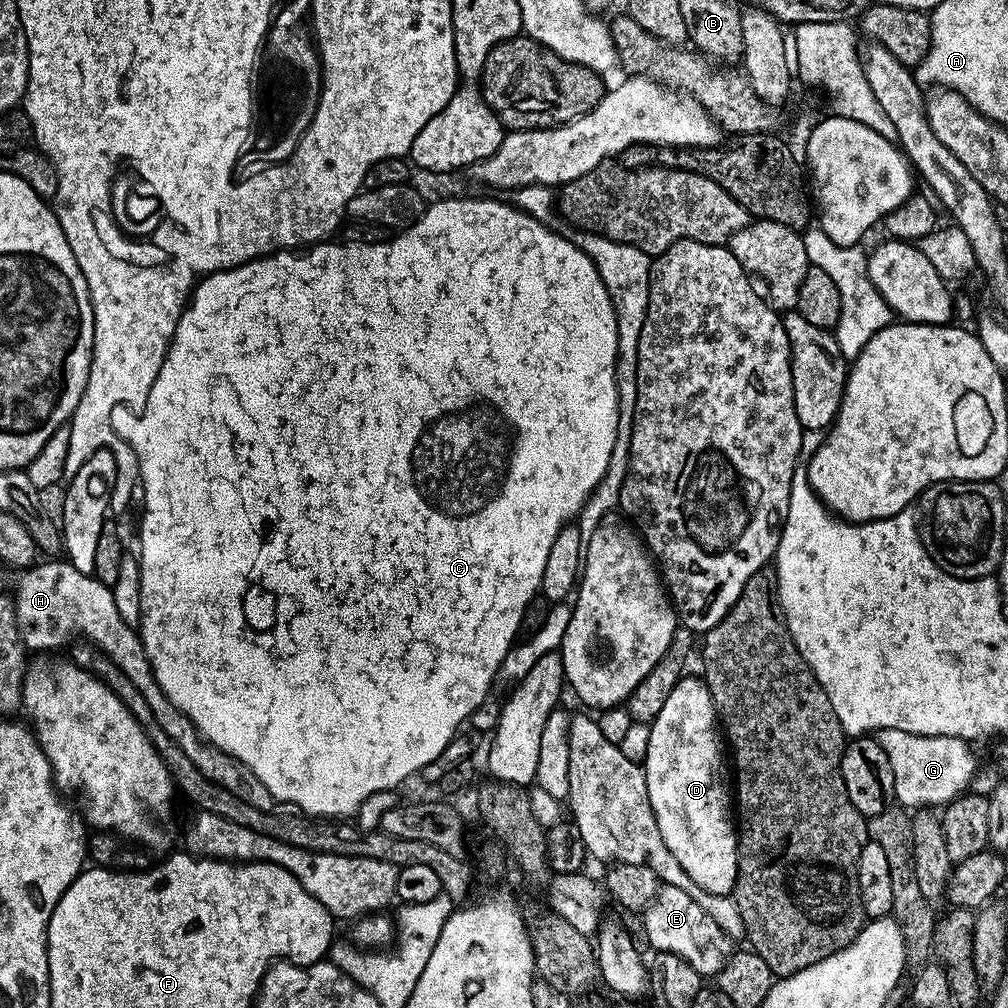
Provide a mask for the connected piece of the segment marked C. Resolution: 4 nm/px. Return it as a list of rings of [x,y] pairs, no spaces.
[[[456,196],[456,197],[454,197],[454,198],[453,198],[453,200],[436,200],[436,201],[434,201],[434,202],[433,202],[433,204],[432,204],[432,201],[431,201],[431,203],[429,203],[429,204],[428,204],[428,205],[427,205],[427,207],[425,207],[425,210],[424,210],[424,212],[423,212],[423,214],[421,214],[421,216],[420,216],[420,217],[419,217],[419,218],[418,218],[418,220],[417,220],[417,221],[415,221],[415,222],[414,222],[414,223],[413,223],[413,224],[412,224],[412,225],[410,225],[410,226],[409,226],[409,227],[408,227],[408,228],[406,228],[406,229],[403,229],[403,230],[400,230],[400,231],[397,231],[397,232],[396,232],[396,233],[395,233],[395,235],[393,235],[393,236],[392,236],[392,237],[391,237],[391,238],[387,238],[387,239],[386,239],[386,240],[384,240],[384,241],[382,241],[382,242],[380,242],[380,243],[378,243],[378,244],[363,244],[363,243],[360,243],[360,244],[348,244],[348,243],[343,243],[343,242],[336,242],[336,244],[332,244],[332,243],[333,243],[333,242],[321,242],[321,243],[319,243],[319,244],[313,244],[313,245],[311,245],[311,246],[308,246],[308,247],[305,247],[305,248],[304,248],[304,249],[303,249],[303,250],[281,250],[281,251],[278,251],[278,252],[273,252],[273,253],[272,253],[272,255],[271,255],[271,256],[262,256],[262,257],[260,257],[260,259],[258,259],[258,260],[249,260],[249,261],[248,261],[248,263],[246,263],[246,264],[238,264],[238,265],[236,265],[236,267],[234,267],[234,268],[226,268],[226,269],[224,269],[224,271],[222,271],[222,272],[214,272],[214,273],[211,273],[211,274],[208,274],[208,275],[205,275],[205,276],[204,276],[204,277],[203,277],[203,279],[201,279],[201,280],[200,280],[200,281],[199,281],[199,283],[197,283],[197,284],[196,284],[196,285],[195,285],[195,287],[193,287],[193,289],[192,289],[192,291],[191,291],[191,293],[190,293],[190,303],[189,303],[189,304],[188,304],[188,305],[187,305],[187,307],[185,307],[185,309],[184,309],[184,312],[183,312],[183,314],[181,314],[181,315],[180,315],[180,321],[179,321],[179,322],[178,322],[178,326],[177,326],[177,327],[176,327],[176,332],[175,332],[175,334],[174,334],[174,335],[173,335],[173,336],[172,336],[172,342],[171,342],[171,344],[169,344],[169,345],[168,345],[168,353],[167,353],[167,354],[166,354],[166,358],[165,358],[165,359],[164,359],[164,361],[163,361],[163,362],[162,362],[162,366],[161,366],[161,367],[160,367],[160,369],[159,369],[159,370],[158,370],[158,378],[154,378],[154,386],[150,386],[150,398],[146,398],[146,406],[145,406],[145,407],[144,407],[144,408],[142,408],[142,409],[139,409],[139,412],[138,412],[138,415],[137,415],[137,416],[140,416],[140,417],[138,417],[138,418],[137,418],[137,420],[136,420],[136,425],[134,425],[134,426],[133,426],[133,428],[132,428],[132,433],[130,433],[130,434],[129,434],[129,436],[126,436],[126,440],[127,440],[127,443],[129,443],[129,444],[131,444],[131,446],[132,446],[132,453],[133,453],[133,454],[134,454],[134,455],[136,455],[136,464],[137,464],[137,466],[138,466],[138,467],[139,467],[139,468],[140,468],[140,474],[139,474],[139,477],[138,477],[138,484],[139,484],[139,487],[140,487],[140,488],[141,488],[141,489],[142,489],[142,492],[143,492],[143,488],[144,488],[144,517],[142,517],[142,518],[141,518],[141,520],[140,520],[140,624],[139,624],[139,623],[138,623],[138,635],[139,635],[139,638],[140,638],[140,640],[141,640],[141,642],[142,642],[142,643],[144,643],[144,649],[145,649],[145,650],[146,650],[146,654],[147,654],[147,655],[148,655],[148,657],[149,657],[149,658],[150,658],[150,666],[151,666],[151,667],[152,667],[152,669],[153,669],[153,670],[154,670],[154,678],[155,678],[155,679],[156,679],[156,681],[157,681],[157,682],[158,682],[158,686],[162,686],[162,694],[166,694],[166,698],[170,698],[170,702],[174,702],[174,706],[178,706],[178,710],[182,710],[182,714],[186,714],[186,718],[190,718],[190,722],[194,722],[194,726],[195,726],[195,727],[196,727],[196,729],[198,729],[198,730],[199,730],[199,731],[200,731],[200,735],[201,735],[201,736],[203,736],[203,737],[204,737],[204,739],[205,739],[205,740],[207,740],[207,741],[208,741],[208,743],[209,743],[209,744],[212,744],[212,745],[213,745],[213,746],[214,746],[214,747],[215,747],[215,748],[217,748],[217,749],[218,749],[218,750],[222,750],[222,751],[223,751],[223,752],[225,752],[225,753],[226,753],[226,754],[227,754],[227,756],[233,756],[233,757],[234,757],[234,758],[238,758],[238,762],[242,762],[242,763],[243,763],[243,764],[245,764],[245,765],[246,765],[246,766],[250,766],[250,770],[254,770],[254,774],[255,774],[255,776],[256,776],[256,777],[258,777],[258,779],[260,779],[260,780],[261,780],[261,781],[262,781],[262,783],[263,783],[263,784],[265,784],[265,785],[266,785],[266,786],[267,786],[267,787],[268,787],[268,789],[269,789],[269,790],[270,790],[270,794],[271,794],[271,795],[272,795],[272,799],[273,799],[273,801],[276,801],[276,802],[279,802],[279,803],[280,803],[280,800],[281,800],[281,802],[282,802],[282,803],[284,803],[284,804],[281,804],[281,805],[284,805],[284,806],[291,806],[291,807],[292,807],[292,808],[293,808],[293,809],[296,809],[296,810],[299,810],[299,811],[302,811],[302,812],[304,812],[304,813],[306,813],[306,814],[307,814],[307,815],[308,815],[308,816],[314,816],[314,817],[317,817],[317,818],[352,818],[352,815],[354,815],[354,814],[355,814],[355,812],[356,812],[356,815],[357,815],[357,813],[359,813],[359,812],[360,812],[360,811],[361,811],[361,809],[363,809],[363,807],[364,807],[364,803],[365,803],[365,802],[366,802],[366,798],[370,798],[370,797],[371,797],[371,796],[373,796],[373,795],[374,795],[374,794],[378,794],[378,793],[379,793],[379,792],[386,792],[386,791],[389,791],[389,790],[396,790],[396,789],[399,789],[399,787],[398,787],[398,786],[399,786],[399,784],[400,784],[400,783],[402,783],[402,782],[403,782],[403,780],[408,780],[408,779],[410,779],[410,778],[411,778],[411,776],[412,776],[412,775],[414,775],[414,776],[416,776],[416,775],[417,775],[417,774],[420,774],[420,773],[421,773],[421,772],[422,772],[422,770],[423,770],[423,768],[424,768],[424,767],[426,767],[426,766],[427,766],[427,765],[428,765],[428,764],[430,764],[430,763],[432,763],[432,762],[434,762],[434,760],[435,760],[435,759],[436,759],[436,758],[438,758],[438,756],[439,756],[439,755],[440,755],[440,754],[442,754],[442,752],[443,752],[443,751],[444,751],[444,750],[446,750],[446,746],[447,746],[447,744],[448,744],[448,743],[450,743],[450,742],[451,742],[451,740],[452,740],[452,739],[453,739],[453,738],[454,738],[454,737],[455,737],[455,736],[456,736],[456,735],[457,735],[457,733],[458,733],[458,732],[460,732],[460,731],[461,731],[461,729],[463,729],[463,728],[464,728],[464,727],[465,727],[465,724],[466,724],[466,721],[467,721],[467,720],[468,720],[468,719],[469,719],[469,717],[471,717],[471,715],[472,715],[472,712],[473,712],[473,710],[475,710],[475,708],[476,708],[476,707],[477,707],[477,706],[478,706],[478,705],[479,705],[479,704],[483,704],[483,703],[485,703],[485,701],[487,701],[487,700],[488,700],[488,699],[489,699],[489,696],[488,696],[488,691],[490,691],[490,690],[491,690],[491,688],[492,688],[492,684],[493,684],[493,685],[494,685],[494,681],[495,681],[495,680],[496,680],[496,679],[497,679],[497,672],[498,672],[498,670],[499,670],[499,668],[500,668],[500,667],[501,667],[501,666],[502,666],[502,664],[503,664],[503,659],[504,659],[504,658],[506,658],[506,654],[507,654],[507,652],[508,652],[508,651],[510,651],[510,649],[512,649],[512,647],[513,647],[513,645],[515,645],[515,644],[516,644],[516,643],[517,643],[517,640],[518,640],[518,637],[516,637],[516,631],[518,631],[518,630],[519,630],[519,628],[520,628],[520,623],[522,623],[522,622],[523,622],[523,620],[524,620],[524,611],[526,611],[526,610],[527,610],[527,608],[528,608],[528,603],[530,603],[530,602],[531,602],[531,600],[532,600],[532,599],[534,599],[534,598],[535,598],[535,599],[537,599],[537,596],[538,596],[538,593],[539,593],[539,591],[540,591],[540,583],[541,583],[541,582],[542,582],[542,570],[546,570],[546,558],[550,558],[550,546],[554,546],[554,538],[558,538],[558,534],[559,534],[559,533],[560,533],[560,531],[561,531],[561,530],[562,530],[562,529],[563,529],[563,528],[565,528],[565,526],[566,526],[566,525],[567,525],[567,524],[568,524],[568,523],[569,523],[569,521],[571,521],[571,520],[568,520],[568,519],[570,519],[570,518],[571,518],[571,516],[572,516],[572,519],[573,519],[573,518],[576,518],[576,517],[579,517],[579,515],[580,515],[580,510],[581,510],[581,508],[583,508],[583,507],[584,507],[584,503],[586,503],[586,501],[588,501],[588,495],[589,495],[589,494],[591,494],[591,493],[592,493],[592,491],[593,491],[593,490],[595,490],[595,489],[596,489],[596,487],[597,487],[597,486],[598,486],[598,482],[602,482],[602,474],[606,474],[606,466],[610,466],[610,454],[614,454],[614,438],[618,438],[618,418],[619,418],[619,417],[620,417],[620,395],[619,395],[619,394],[618,394],[618,386],[617,386],[617,385],[616,385],[616,360],[617,360],[617,358],[618,358],[618,357],[620,357],[620,355],[619,355],[619,354],[618,354],[618,338],[619,338],[619,337],[620,337],[620,327],[619,327],[619,326],[618,326],[618,318],[617,318],[617,317],[616,317],[616,311],[615,311],[615,310],[614,310],[614,302],[613,302],[613,301],[612,301],[612,299],[611,299],[611,298],[610,298],[610,294],[609,294],[609,293],[608,293],[608,291],[607,291],[607,290],[606,290],[606,282],[602,282],[602,274],[601,274],[601,273],[600,273],[600,271],[599,271],[599,270],[598,270],[598,266],[594,266],[594,262],[593,262],[593,261],[592,261],[592,260],[591,260],[591,259],[590,259],[590,258],[589,258],[589,257],[588,257],[588,255],[587,255],[587,254],[585,254],[585,252],[583,252],[583,251],[582,251],[582,249],[581,249],[581,248],[579,248],[579,247],[578,247],[578,246],[574,246],[574,242],[570,242],[570,241],[569,241],[569,240],[568,240],[568,239],[567,239],[567,238],[566,238],[566,237],[565,237],[565,236],[564,236],[564,235],[562,235],[562,234],[561,234],[561,233],[560,233],[560,232],[559,232],[559,231],[557,231],[557,232],[551,232],[551,230],[550,230],[550,229],[548,229],[548,228],[547,228],[547,227],[548,227],[548,226],[549,226],[549,225],[548,225],[548,224],[547,224],[547,223],[544,223],[544,222],[541,222],[541,221],[539,221],[539,220],[536,220],[536,219],[535,219],[535,217],[533,217],[533,216],[532,216],[532,215],[530,215],[530,213],[526,213],[526,212],[524,212],[524,211],[522,211],[522,210],[521,210],[521,209],[518,209],[518,208],[516,208],[516,207],[515,207],[515,205],[514,205],[514,204],[509,204],[509,203],[507,203],[507,202],[505,202],[505,201],[504,201],[504,200],[503,200],[503,199],[500,199],[500,198],[499,198],[499,200],[471,200],[471,198],[470,198],[470,197],[468,197],[468,196]]]

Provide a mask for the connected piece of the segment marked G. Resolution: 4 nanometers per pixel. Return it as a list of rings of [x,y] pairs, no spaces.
[[[883,728],[875,733],[874,739],[886,750],[886,758],[890,758],[890,770],[894,770],[894,794],[896,804],[908,810],[924,810],[929,806],[949,804],[969,787],[972,775],[976,772],[976,756],[971,752],[969,741],[959,740],[953,736],[919,736],[906,730],[890,730]]]

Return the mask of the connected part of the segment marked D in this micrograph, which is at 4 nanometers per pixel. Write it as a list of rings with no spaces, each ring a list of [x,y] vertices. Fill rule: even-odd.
[[[685,675],[676,683],[674,690],[670,690],[670,698],[666,698],[662,710],[658,710],[658,718],[654,718],[649,727],[642,767],[648,801],[654,810],[658,830],[662,830],[662,842],[666,842],[670,854],[678,858],[678,866],[682,866],[682,870],[698,882],[701,893],[727,897],[736,884],[738,874],[734,796],[730,791],[730,768],[726,763],[726,748],[718,727],[716,707],[710,690],[699,675]]]

